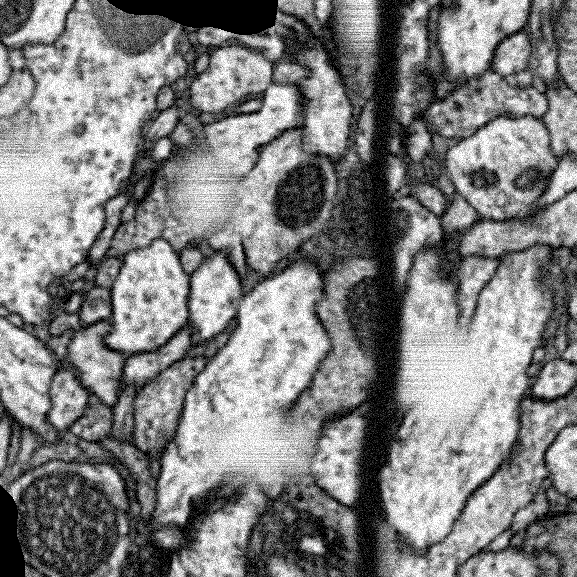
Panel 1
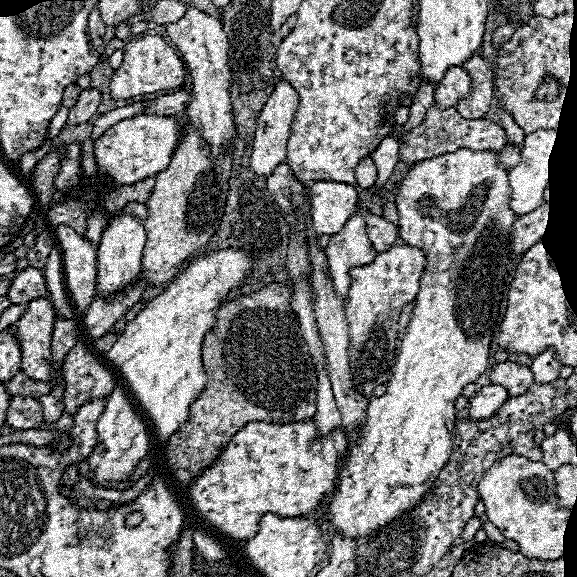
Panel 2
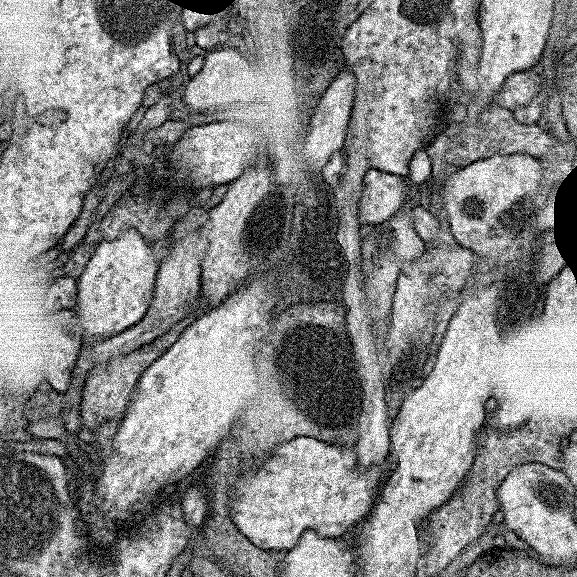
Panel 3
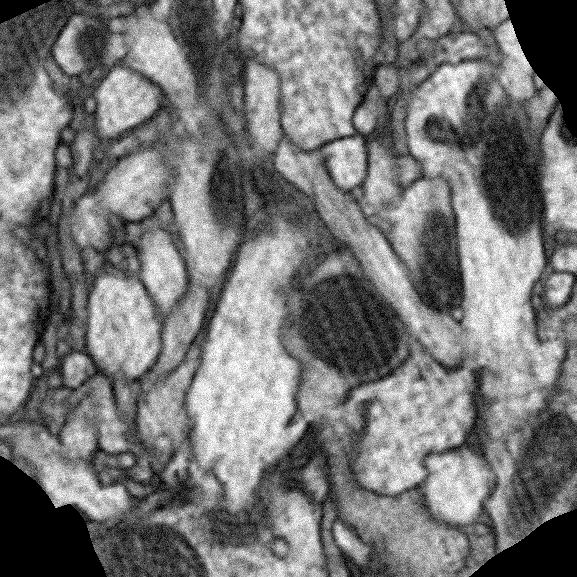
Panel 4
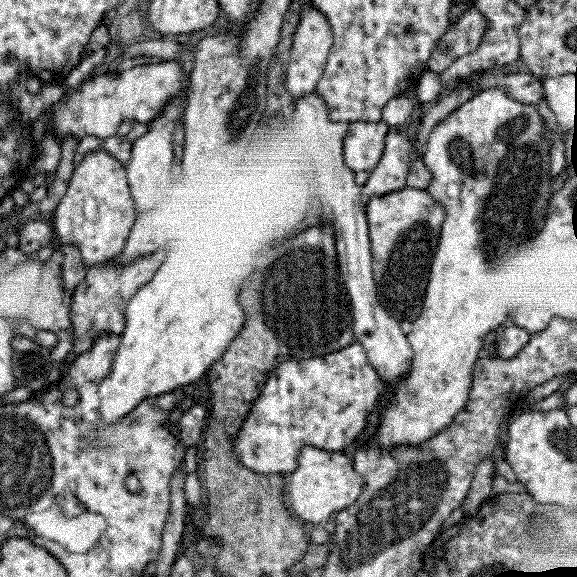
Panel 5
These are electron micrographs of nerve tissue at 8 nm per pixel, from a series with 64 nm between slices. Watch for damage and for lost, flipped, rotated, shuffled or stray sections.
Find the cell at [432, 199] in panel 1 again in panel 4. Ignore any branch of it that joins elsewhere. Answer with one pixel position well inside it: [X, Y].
[408, 170]

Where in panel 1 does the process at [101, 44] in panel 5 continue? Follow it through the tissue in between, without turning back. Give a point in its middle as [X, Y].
[166, 99]

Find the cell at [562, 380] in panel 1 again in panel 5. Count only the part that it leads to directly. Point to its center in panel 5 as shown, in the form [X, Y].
[512, 339]

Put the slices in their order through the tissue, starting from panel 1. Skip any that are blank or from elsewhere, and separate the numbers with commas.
1, 3, 2, 4, 5

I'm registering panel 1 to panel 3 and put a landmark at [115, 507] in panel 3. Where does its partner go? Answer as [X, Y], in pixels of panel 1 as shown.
[179, 512]

